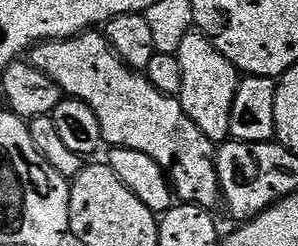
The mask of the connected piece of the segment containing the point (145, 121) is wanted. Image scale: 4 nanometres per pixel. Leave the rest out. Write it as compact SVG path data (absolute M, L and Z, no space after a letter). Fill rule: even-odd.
M84 32L76 34L73 38L57 38L49 42L40 42L38 46L32 46L29 51L29 61L31 65L36 66L41 72L45 72L45 76L49 76L49 80L53 80L63 90L64 95L69 98L75 98L79 102L83 102L89 108L93 108L93 112L97 116L97 124L101 124L101 132L103 133L103 141L108 147L114 148L124 146L133 152L145 152L145 156L149 156L153 160L157 160L157 164L167 174L171 183L172 191L177 195L180 203L188 206L200 206L206 210L214 211L215 205L220 205L221 191L219 188L219 177L217 176L217 168L215 167L215 155L217 153L216 143L209 140L209 136L205 136L205 132L201 132L201 128L197 128L197 124L193 124L193 120L189 120L189 116L185 112L185 108L179 102L178 98L170 98L168 94L157 92L157 88L153 88L153 84L142 73L136 72L131 67L124 64L115 53L110 42L99 32Z

